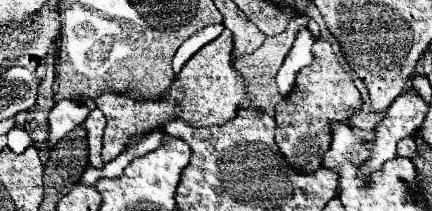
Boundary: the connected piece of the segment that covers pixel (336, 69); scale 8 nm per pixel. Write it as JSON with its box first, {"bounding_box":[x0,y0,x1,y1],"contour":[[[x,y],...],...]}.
{"bounding_box":[275,40,361,174],"contour":[[[317,40],[313,44],[313,56],[313,64],[297,72],[297,82],[291,94],[275,106],[275,142],[285,160],[303,174],[321,168],[321,156],[331,142],[327,124],[331,120],[347,124],[351,114],[361,106],[359,90],[355,88],[351,74],[339,64],[331,44],[327,40]]]}

